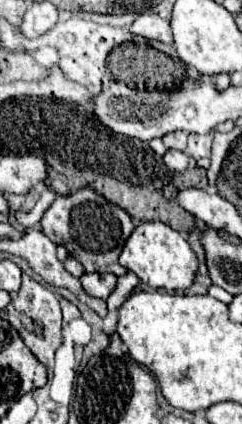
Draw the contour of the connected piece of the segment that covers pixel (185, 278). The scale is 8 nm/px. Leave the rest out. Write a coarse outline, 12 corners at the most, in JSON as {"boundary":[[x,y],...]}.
{"boundary":[[139,223],[119,263],[165,291],[191,287],[199,265],[183,235]]}

